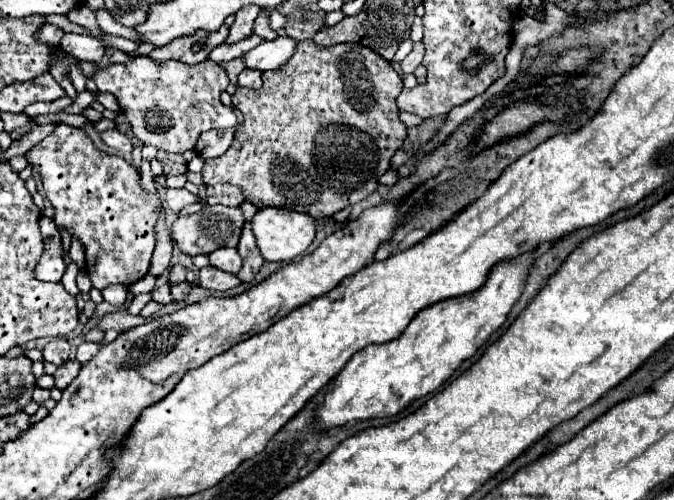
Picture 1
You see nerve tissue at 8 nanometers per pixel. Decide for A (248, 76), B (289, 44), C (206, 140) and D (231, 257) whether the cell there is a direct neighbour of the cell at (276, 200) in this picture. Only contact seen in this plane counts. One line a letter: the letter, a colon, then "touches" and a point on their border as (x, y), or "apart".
A: touches (253, 88)
B: touches (286, 63)
C: touches (226, 149)
D: apart

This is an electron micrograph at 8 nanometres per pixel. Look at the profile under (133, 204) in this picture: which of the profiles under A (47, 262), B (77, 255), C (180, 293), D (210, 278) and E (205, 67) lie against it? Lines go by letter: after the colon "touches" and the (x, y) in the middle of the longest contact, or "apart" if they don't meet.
A: touches (55, 226)
B: touches (83, 251)
C: apart
D: apart
E: apart

